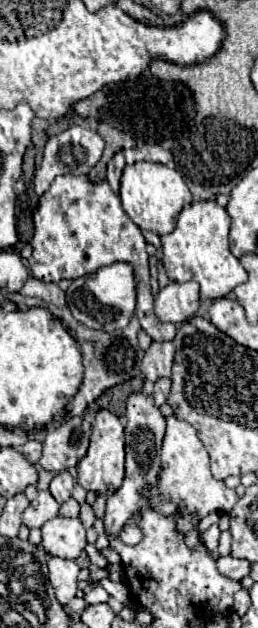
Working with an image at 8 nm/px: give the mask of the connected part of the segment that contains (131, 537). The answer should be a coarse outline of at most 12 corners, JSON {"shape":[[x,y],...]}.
{"shape":[[137,518],[119,532],[119,538],[127,544],[141,540],[141,530],[137,528]]}

